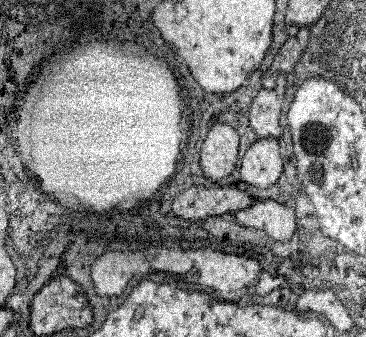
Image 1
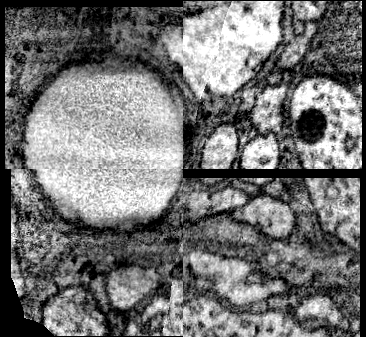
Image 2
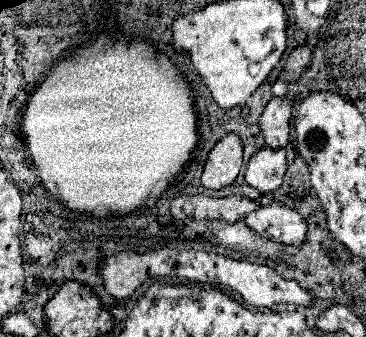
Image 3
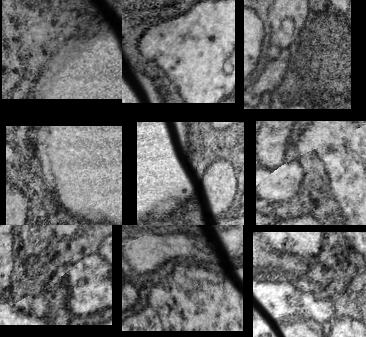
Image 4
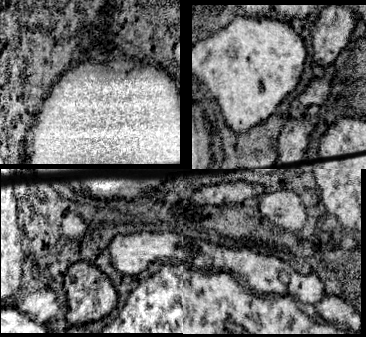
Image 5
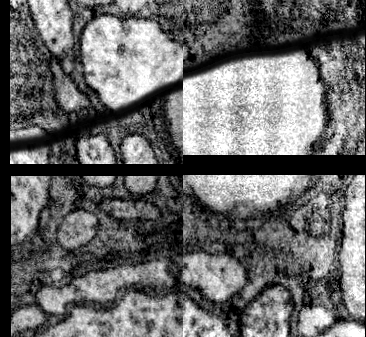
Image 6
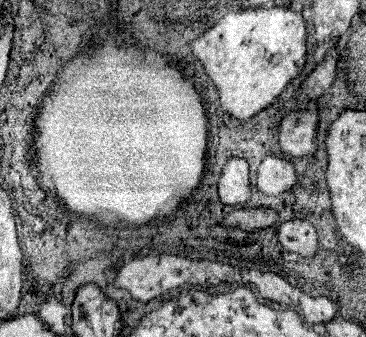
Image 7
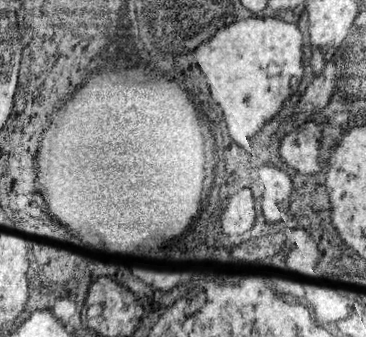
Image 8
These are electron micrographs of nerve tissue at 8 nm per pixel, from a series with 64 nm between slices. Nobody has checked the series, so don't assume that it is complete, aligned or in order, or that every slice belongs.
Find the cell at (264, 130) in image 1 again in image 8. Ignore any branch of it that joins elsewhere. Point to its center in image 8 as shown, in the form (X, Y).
(303, 152)

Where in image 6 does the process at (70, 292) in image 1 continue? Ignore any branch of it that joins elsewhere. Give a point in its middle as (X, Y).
(264, 323)

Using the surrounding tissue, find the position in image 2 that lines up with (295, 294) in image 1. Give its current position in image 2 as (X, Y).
(286, 294)

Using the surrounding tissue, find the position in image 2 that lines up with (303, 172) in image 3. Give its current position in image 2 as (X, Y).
(299, 158)

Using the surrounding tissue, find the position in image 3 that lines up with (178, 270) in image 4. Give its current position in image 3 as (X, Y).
(158, 293)

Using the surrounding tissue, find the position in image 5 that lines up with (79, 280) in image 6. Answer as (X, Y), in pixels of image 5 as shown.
(286, 269)

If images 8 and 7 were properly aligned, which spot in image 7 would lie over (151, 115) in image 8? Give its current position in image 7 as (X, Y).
(149, 97)

